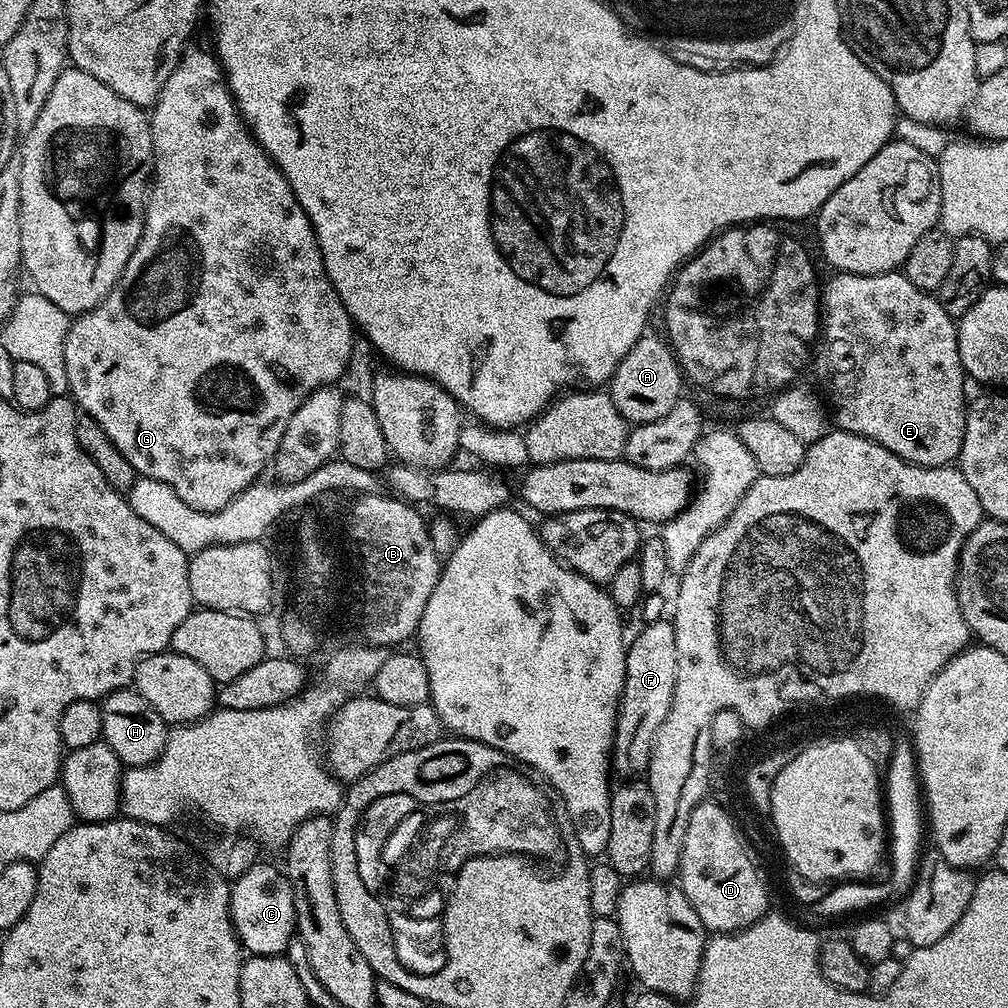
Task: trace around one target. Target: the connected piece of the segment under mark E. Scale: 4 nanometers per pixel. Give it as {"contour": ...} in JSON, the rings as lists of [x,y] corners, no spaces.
{"contour":[[[897,270],[895,272],[883,272],[882,274],[874,274],[873,276],[863,276],[862,274],[850,274],[849,272],[836,272],[828,280],[828,285],[825,283],[822,288],[822,323],[818,333],[818,347],[814,352],[814,364],[816,360],[816,376],[820,379],[819,391],[832,403],[832,412],[836,415],[835,427],[841,432],[853,432],[859,436],[865,436],[867,440],[872,440],[876,444],[881,444],[886,450],[890,450],[894,454],[898,454],[898,458],[902,458],[911,464],[917,464],[923,468],[942,468],[951,465],[957,459],[962,450],[962,438],[964,437],[964,427],[966,426],[966,418],[964,417],[966,411],[966,401],[963,396],[963,382],[966,377],[964,367],[960,361],[958,354],[958,334],[956,333],[957,321],[953,316],[940,305],[939,299],[931,292],[924,292],[918,286],[914,286],[914,282],[910,282],[910,278],[906,278],[903,271]]]}

